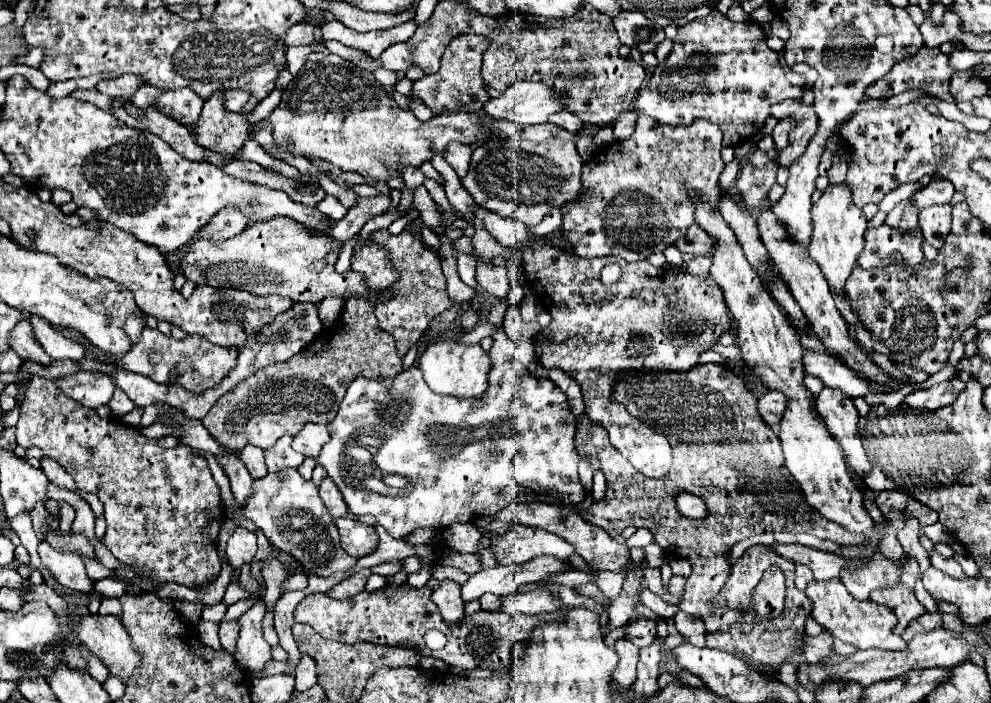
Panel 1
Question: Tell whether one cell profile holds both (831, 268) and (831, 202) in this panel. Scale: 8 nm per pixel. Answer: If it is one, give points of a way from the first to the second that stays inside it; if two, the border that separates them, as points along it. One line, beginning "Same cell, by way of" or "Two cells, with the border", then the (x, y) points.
Same cell, by way of (832, 248)

